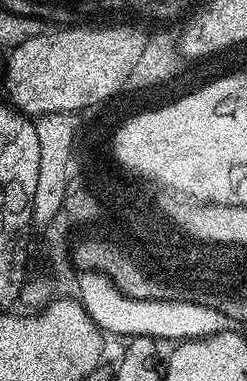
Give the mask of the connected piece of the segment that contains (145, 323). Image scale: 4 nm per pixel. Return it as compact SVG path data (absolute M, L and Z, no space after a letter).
M84 271L79 276L78 300L102 332L112 336L146 336L154 340L193 340L228 332L231 320L215 307L173 300L135 300L122 293L107 276Z

